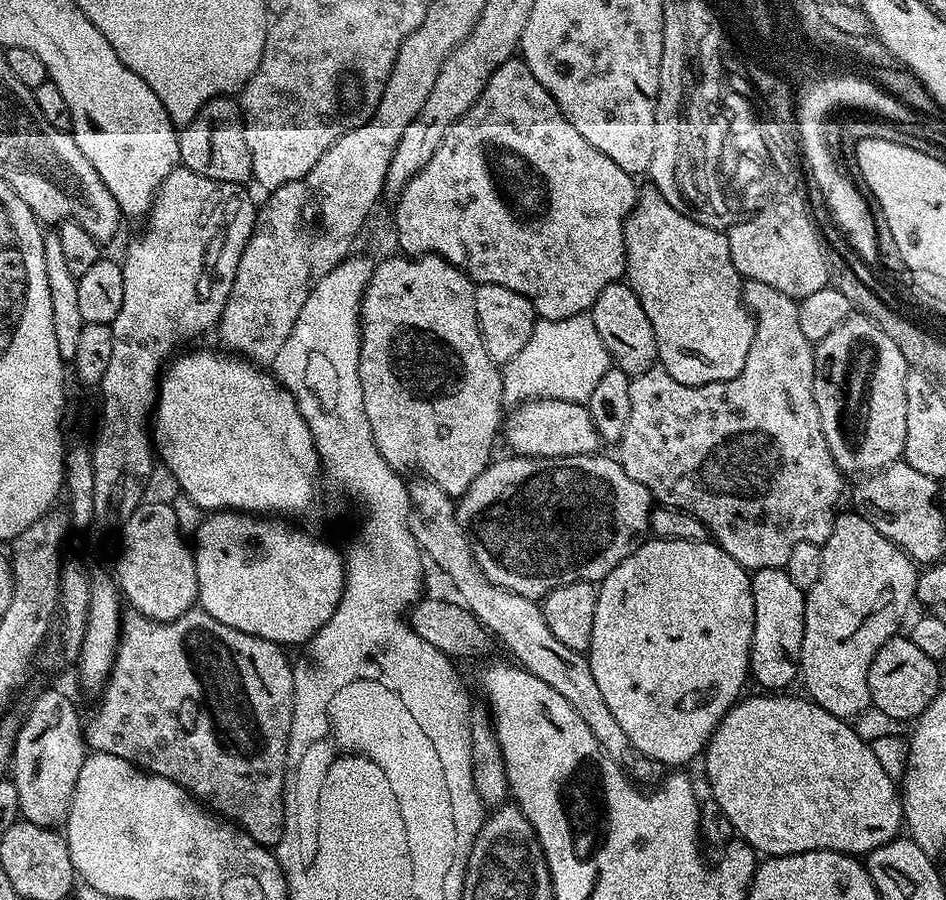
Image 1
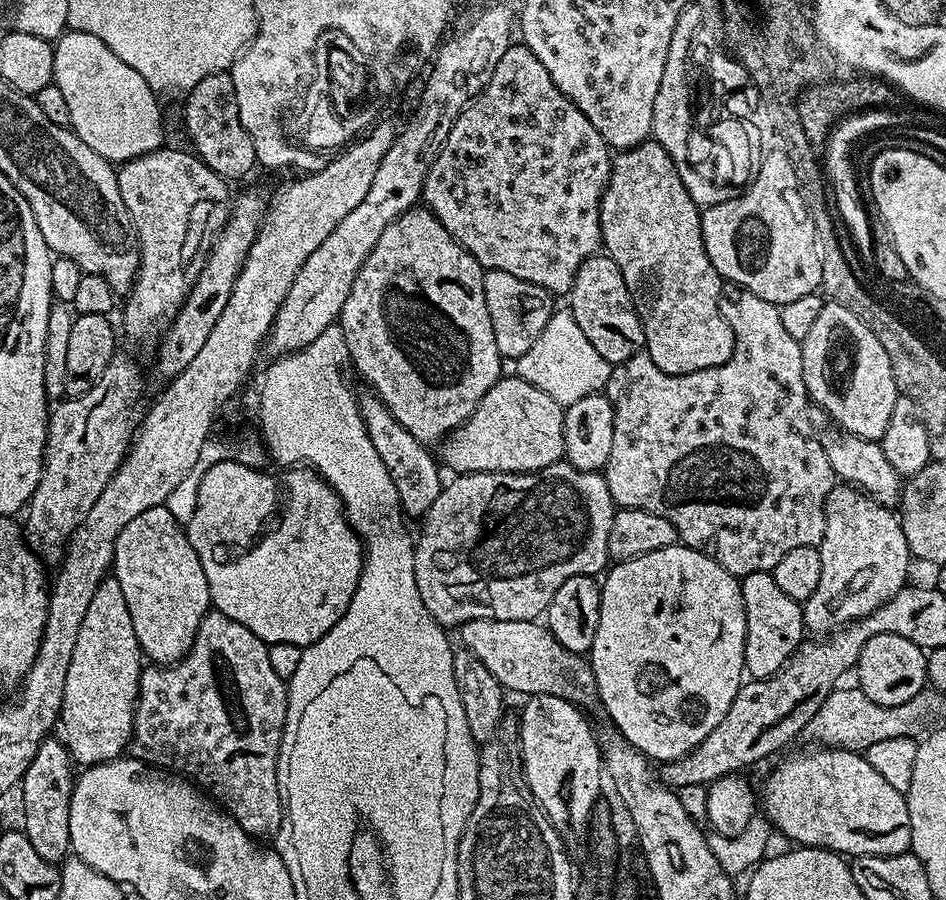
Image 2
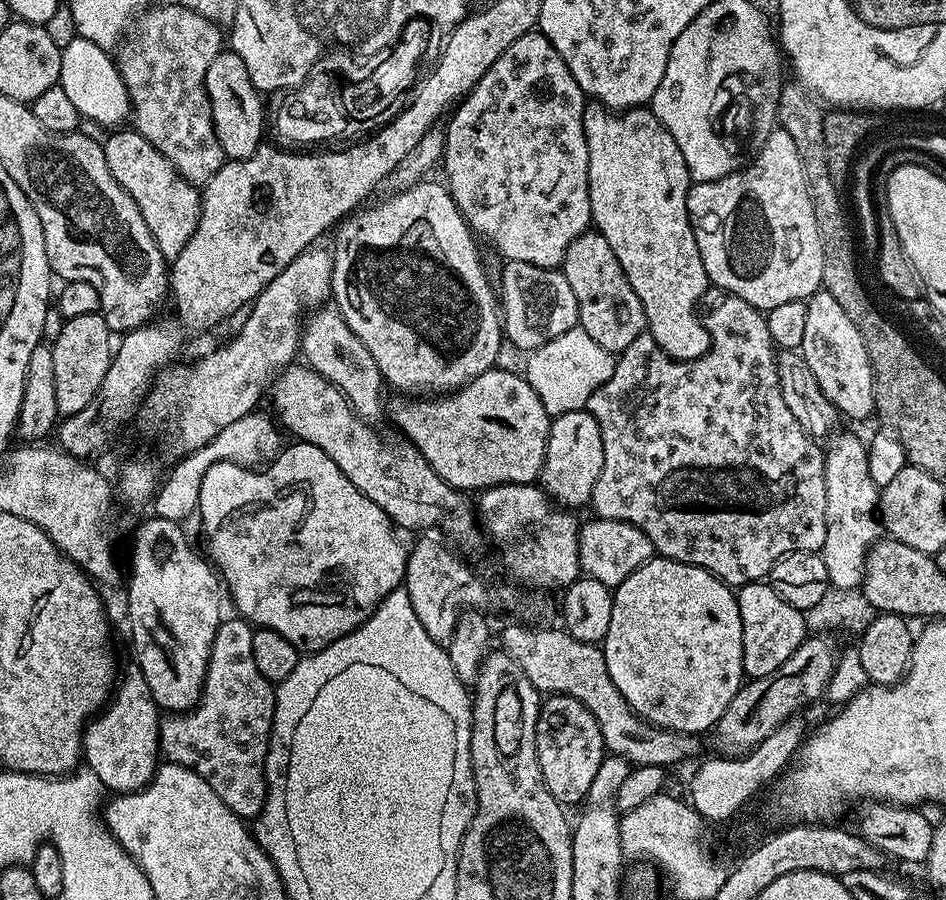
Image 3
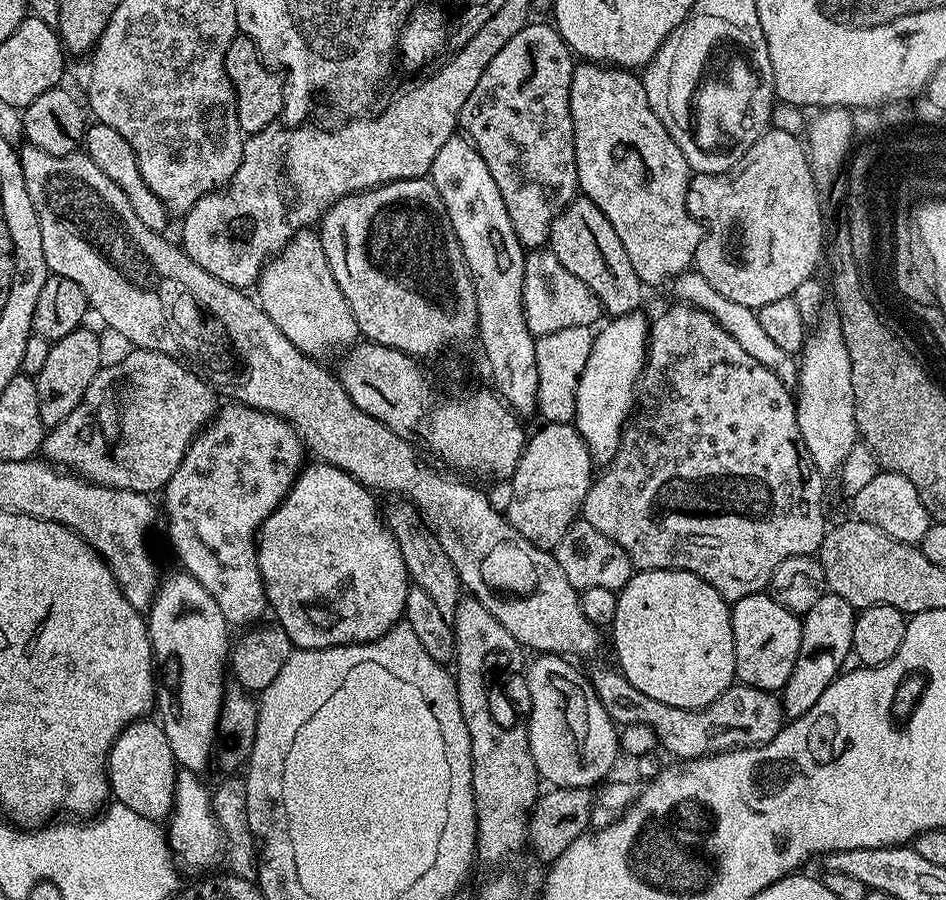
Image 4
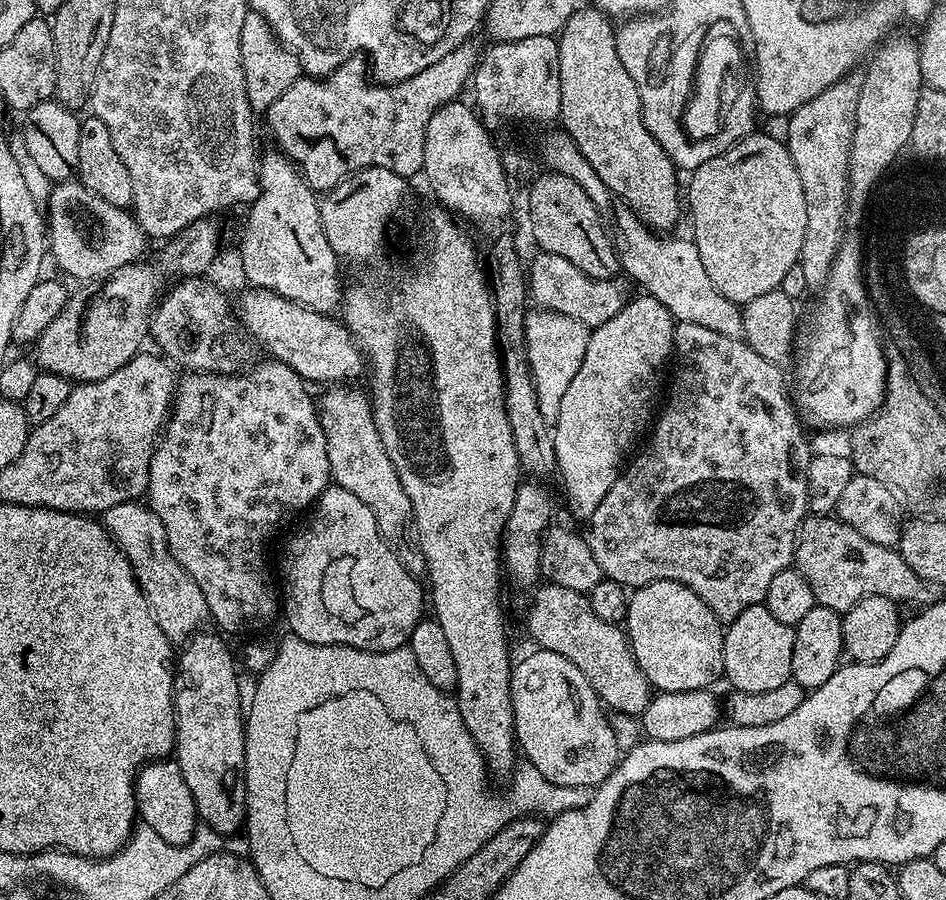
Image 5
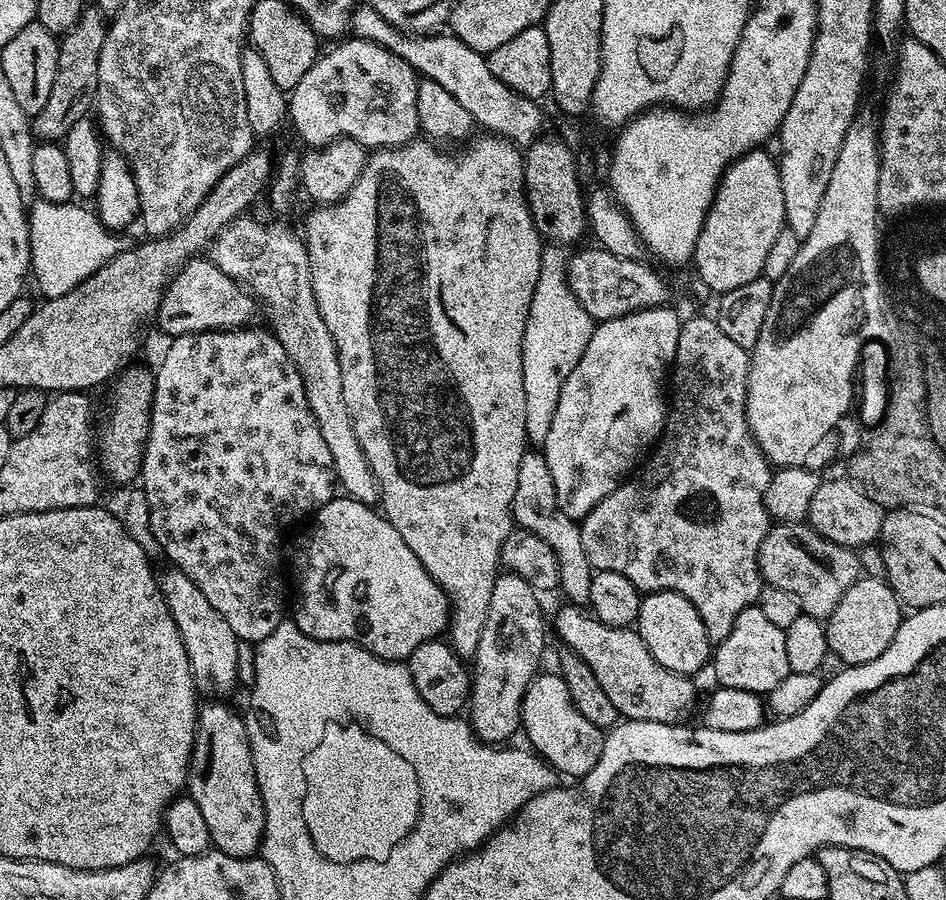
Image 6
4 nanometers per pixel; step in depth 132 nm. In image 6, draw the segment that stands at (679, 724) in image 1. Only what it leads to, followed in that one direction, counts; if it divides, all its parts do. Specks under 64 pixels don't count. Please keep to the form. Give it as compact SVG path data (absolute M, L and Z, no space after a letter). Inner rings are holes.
M649 592L641 599L640 613L635 622L641 638L646 642L652 657L666 670L693 674L707 665L713 644L708 640L706 626L685 596L677 592Z

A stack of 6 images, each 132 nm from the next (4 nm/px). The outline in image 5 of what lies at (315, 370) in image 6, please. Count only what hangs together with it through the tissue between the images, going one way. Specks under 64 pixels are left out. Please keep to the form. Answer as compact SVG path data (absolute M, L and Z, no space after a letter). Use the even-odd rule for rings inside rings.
M332 386L318 396L320 425L326 434L332 480L335 487L350 490L350 494L370 506L370 514L374 514L374 522L378 522L381 538L392 547L411 576L423 577L426 572L424 554L410 531L413 523L410 494L406 494L406 486L402 486L402 478L398 478L398 470L394 470L394 462L390 462L390 454L386 454L378 438L369 397L352 388L355 387Z

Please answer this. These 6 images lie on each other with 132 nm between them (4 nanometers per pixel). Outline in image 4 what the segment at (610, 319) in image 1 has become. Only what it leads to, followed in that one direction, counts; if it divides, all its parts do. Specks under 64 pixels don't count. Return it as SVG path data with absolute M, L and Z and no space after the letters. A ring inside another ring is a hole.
M582 194L565 206L560 215L552 220L552 229L548 231L550 250L581 282L586 282L590 290L600 300L601 309L609 317L625 316L641 307L640 291L642 285L638 274L634 274L634 266L630 266L630 258L626 258L626 250L622 250L622 242L618 242L618 234L614 234L614 226L610 226L610 218L587 200Z

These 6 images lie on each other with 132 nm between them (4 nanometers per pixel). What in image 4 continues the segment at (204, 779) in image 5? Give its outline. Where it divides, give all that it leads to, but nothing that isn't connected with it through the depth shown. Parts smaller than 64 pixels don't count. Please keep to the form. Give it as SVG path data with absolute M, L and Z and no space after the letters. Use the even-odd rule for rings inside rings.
M175 570L163 577L160 587L156 589L156 597L152 607L146 613L148 633L152 643L152 658L158 673L158 695L155 707L160 708L158 723L164 728L170 750L174 750L174 758L181 769L204 774L208 763L213 763L214 753L218 748L218 729L220 727L220 707L224 701L226 679L224 672L230 668L230 640L228 620L218 610L218 602L206 594L206 586L198 582L189 572Z

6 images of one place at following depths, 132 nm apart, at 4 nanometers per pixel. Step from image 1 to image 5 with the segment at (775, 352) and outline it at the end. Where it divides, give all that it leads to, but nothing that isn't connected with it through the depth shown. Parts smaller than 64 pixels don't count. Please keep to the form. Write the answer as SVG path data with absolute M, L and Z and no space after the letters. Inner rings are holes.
M679 322L676 324L676 333L672 339L674 349L674 364L676 360L676 369L672 372L672 385L668 388L668 401L664 404L664 409L659 409L658 415L654 420L654 427L651 429L650 435L647 437L648 445L637 454L631 457L630 463L621 471L620 477L614 482L614 486L610 486L610 490L606 490L606 498L602 498L602 502L598 502L598 507L594 509L594 514L590 514L586 521L586 539L590 546L590 554L594 554L594 559L598 561L598 566L604 572L607 579L624 585L629 590L635 590L646 586L650 582L678 582L682 586L686 586L690 590L694 590L694 594L698 594L698 598L702 598L702 602L706 602L706 606L710 606L710 610L714 610L714 614L720 619L720 623L727 626L732 623L734 618L738 618L738 614L742 614L742 610L750 610L750 606L755 604L763 604L766 598L766 590L770 590L770 582L778 575L783 568L793 567L794 557L796 554L796 533L800 531L800 524L804 521L804 517L809 515L808 506L808 467L814 455L814 449L808 445L808 440L804 437L805 429L798 417L798 413L794 407L793 401L790 399L790 392L784 389L784 376L781 365L770 362L766 358L762 358L762 354L754 354L754 350L743 339L735 340L734 338L726 338L726 334L718 334L714 330L709 330L707 326L695 324L694 322Z

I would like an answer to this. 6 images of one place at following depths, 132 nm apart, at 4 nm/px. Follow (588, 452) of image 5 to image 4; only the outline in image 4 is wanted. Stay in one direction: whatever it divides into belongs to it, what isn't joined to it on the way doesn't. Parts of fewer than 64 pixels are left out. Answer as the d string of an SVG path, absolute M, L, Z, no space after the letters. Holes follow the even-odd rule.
M643 311L628 312L625 316L609 319L608 325L601 332L597 331L592 337L590 358L586 358L586 366L582 370L582 378L578 382L576 391L575 426L582 434L586 446L590 450L593 461L597 465L606 466L620 449L620 436L624 426L634 408L636 385L640 382L640 375L644 369L644 359L648 356L649 317L643 316Z

